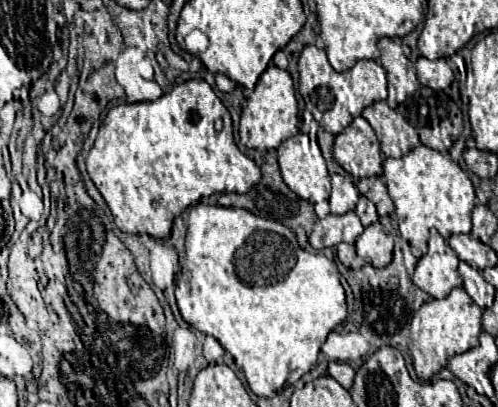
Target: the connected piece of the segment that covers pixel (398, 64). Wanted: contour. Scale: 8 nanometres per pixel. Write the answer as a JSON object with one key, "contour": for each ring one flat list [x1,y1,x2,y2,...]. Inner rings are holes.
{"contour":[[380,38,380,64,388,74,388,98,390,108,402,104,420,84,414,72,414,64,408,58,408,50,404,44,392,38]]}

